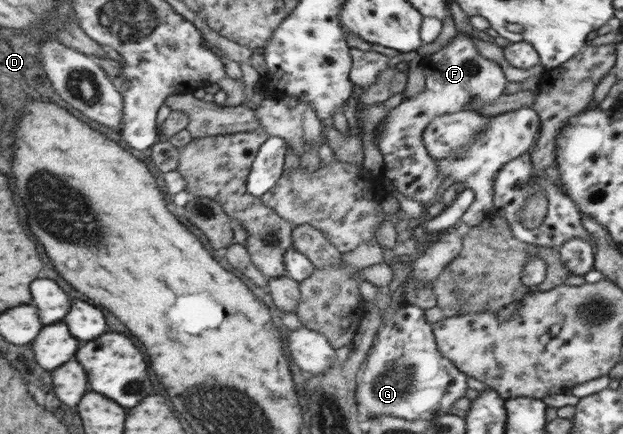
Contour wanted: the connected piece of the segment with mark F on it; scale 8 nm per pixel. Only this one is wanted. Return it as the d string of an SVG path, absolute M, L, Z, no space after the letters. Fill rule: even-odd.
M456 32L456 35L446 45L431 53L423 63L424 90L410 98L404 98L398 106L386 113L384 128L378 134L376 145L382 155L382 168L379 177L390 179L398 193L411 197L424 212L427 207L438 200L438 196L445 187L442 185L443 177L440 176L443 171L440 171L439 165L437 165L435 159L432 159L428 149L423 144L424 131L436 117L447 116L450 113L464 110L468 111L466 105L469 103L477 102L488 105L497 101L504 91L506 79L502 70L500 70L500 66L492 60L480 57L476 47L474 47L474 41L469 36L462 35L462 32Z

